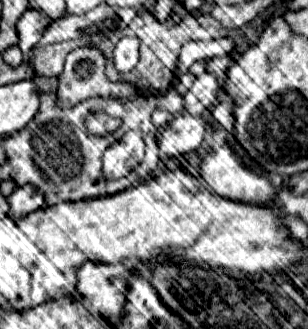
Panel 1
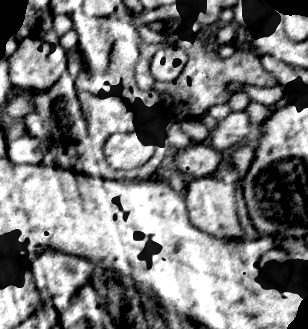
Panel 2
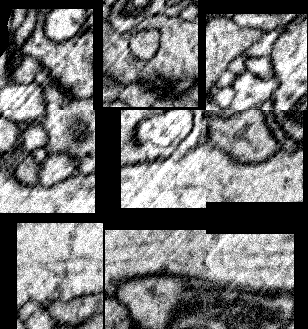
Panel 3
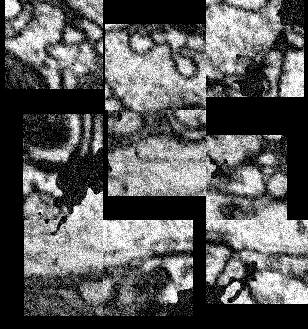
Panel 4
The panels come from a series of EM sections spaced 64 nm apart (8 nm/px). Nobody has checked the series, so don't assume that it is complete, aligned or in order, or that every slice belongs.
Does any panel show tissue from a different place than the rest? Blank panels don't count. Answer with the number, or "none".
none

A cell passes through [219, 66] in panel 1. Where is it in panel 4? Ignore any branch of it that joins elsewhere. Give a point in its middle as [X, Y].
[72, 35]

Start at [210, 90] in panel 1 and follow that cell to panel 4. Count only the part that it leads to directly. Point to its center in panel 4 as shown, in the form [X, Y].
[82, 59]

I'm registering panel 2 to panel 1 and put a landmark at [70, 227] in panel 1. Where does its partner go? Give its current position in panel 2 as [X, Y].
[47, 197]

